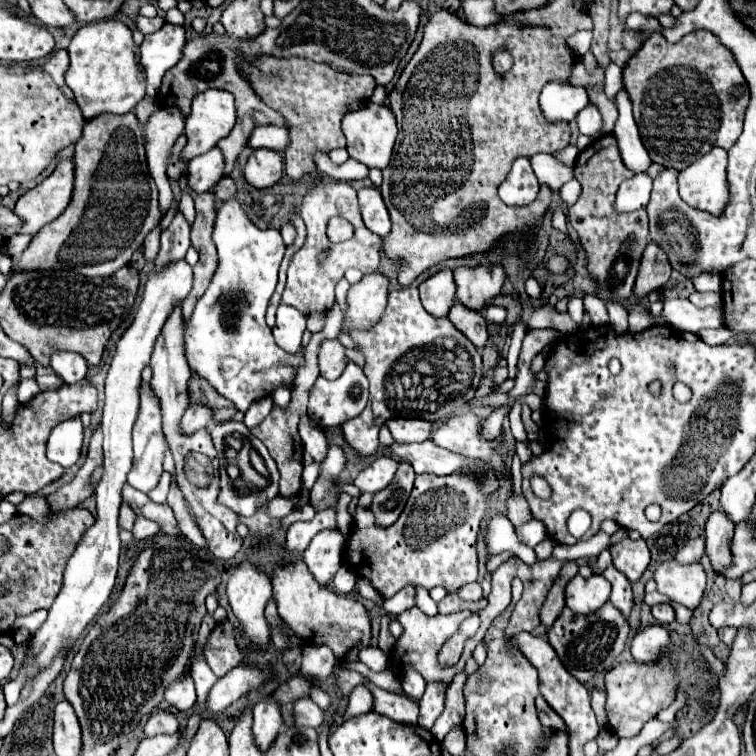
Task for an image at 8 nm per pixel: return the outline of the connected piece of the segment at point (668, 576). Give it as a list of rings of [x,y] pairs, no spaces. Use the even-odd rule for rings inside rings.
[[[676,560],[662,562],[654,572],[654,580],[660,594],[690,610],[698,608],[706,590],[706,572],[702,564],[682,566],[676,564]]]

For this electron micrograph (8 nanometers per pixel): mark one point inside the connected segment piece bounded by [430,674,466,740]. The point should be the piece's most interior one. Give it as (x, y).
(453, 714)

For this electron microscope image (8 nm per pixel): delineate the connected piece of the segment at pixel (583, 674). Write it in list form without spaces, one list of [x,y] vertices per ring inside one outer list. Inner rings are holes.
[[[606,602],[600,610],[594,614],[574,614],[570,608],[564,608],[558,620],[548,628],[548,642],[556,650],[560,662],[564,668],[578,680],[588,682],[598,672],[610,670],[614,666],[614,660],[620,656],[620,652],[626,646],[630,626],[626,618],[620,614],[618,608],[614,608],[610,602]]]

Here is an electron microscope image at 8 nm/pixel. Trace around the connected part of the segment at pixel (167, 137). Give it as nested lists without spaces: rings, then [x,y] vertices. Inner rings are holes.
[[[176,108],[156,110],[144,126],[146,160],[148,160],[150,174],[160,190],[160,206],[164,208],[164,212],[170,208],[172,202],[172,190],[170,190],[166,168],[168,168],[172,146],[176,138],[182,134],[182,130],[184,130],[184,116]]]

